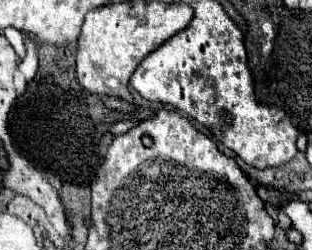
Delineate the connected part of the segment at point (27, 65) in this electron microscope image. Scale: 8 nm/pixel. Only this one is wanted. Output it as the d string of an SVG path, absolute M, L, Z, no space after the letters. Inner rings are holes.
M24 36L24 42L26 42L26 48L28 48L28 54L20 62L18 70L26 78L26 82L30 82L36 76L36 70L38 70L38 50L36 50L36 44L32 40L28 40L26 36Z

